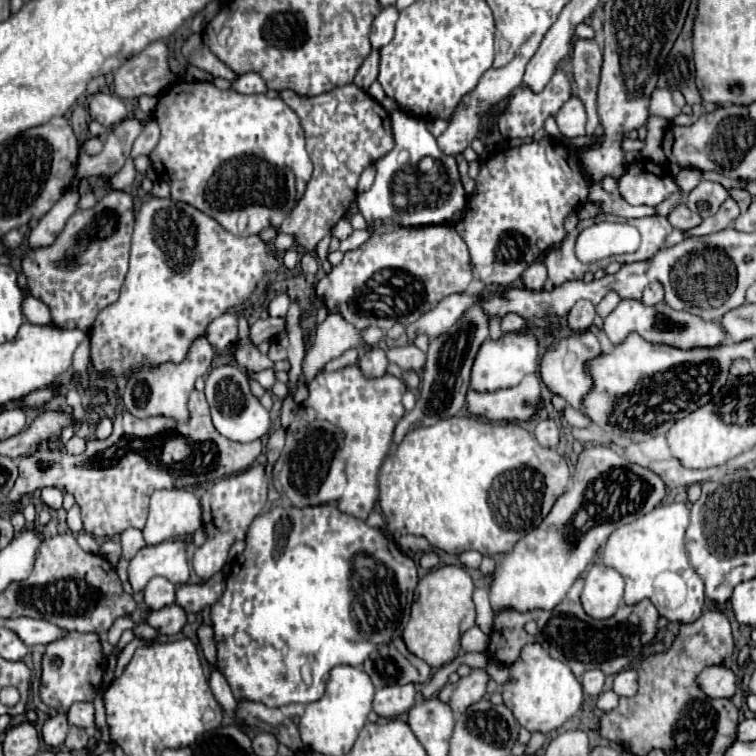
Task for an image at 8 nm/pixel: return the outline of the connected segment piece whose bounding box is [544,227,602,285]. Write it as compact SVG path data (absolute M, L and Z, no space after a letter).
M578 227L568 233L568 237L554 249L550 249L544 257L544 265L548 267L548 277L552 281L552 285L562 285L566 281L572 279L582 279L586 271L596 271L602 263L592 263L592 265L584 265L576 259L574 255L574 243L578 237Z

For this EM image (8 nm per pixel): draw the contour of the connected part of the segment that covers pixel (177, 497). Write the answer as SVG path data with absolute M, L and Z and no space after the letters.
M162 489L150 497L150 513L142 531L146 545L192 535L202 527L200 499L188 489Z

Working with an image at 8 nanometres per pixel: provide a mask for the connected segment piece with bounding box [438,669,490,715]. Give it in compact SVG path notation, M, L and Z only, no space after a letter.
M472 669L468 677L460 677L456 683L446 683L446 687L438 693L438 699L448 703L456 715L466 711L470 705L478 703L486 695L486 685L490 675L486 669Z

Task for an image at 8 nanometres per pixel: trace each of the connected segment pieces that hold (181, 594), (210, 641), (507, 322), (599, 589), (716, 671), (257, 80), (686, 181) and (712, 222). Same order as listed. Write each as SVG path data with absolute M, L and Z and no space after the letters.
M221 573L216 582L210 586L210 591L208 591L210 582L188 584L186 587L180 587L176 591L176 605L180 605L186 613L198 613L204 607L210 607L222 595L225 576L225 573Z
M200 625L198 627L198 643L204 651L206 661L214 667L216 665L216 645L214 645L214 635L212 635L212 627L210 625Z
M506 315L502 319L502 331L504 333L516 333L516 331L526 331L528 323L520 315Z
M594 563L584 577L582 607L594 619L608 619L622 603L624 579L612 567Z
M714 665L714 667L706 667L700 675L698 675L698 685L700 689L714 699L730 699L736 693L736 675L730 667L726 665Z
M254 73L240 75L240 77L236 77L230 85L232 85L232 87L230 87L232 91L242 93L242 95L250 95L250 93L266 93L266 83L262 81L260 75L254 75Z
M682 169L676 175L676 183L682 189L682 193L690 193L700 183L700 171L698 169Z
M728 197L728 199L722 203L722 207L718 209L716 215L704 219L698 227L686 231L686 235L692 237L692 235L708 235L708 233L716 233L716 231L720 231L720 229L726 229L738 215L740 215L738 203L736 203L732 197Z

